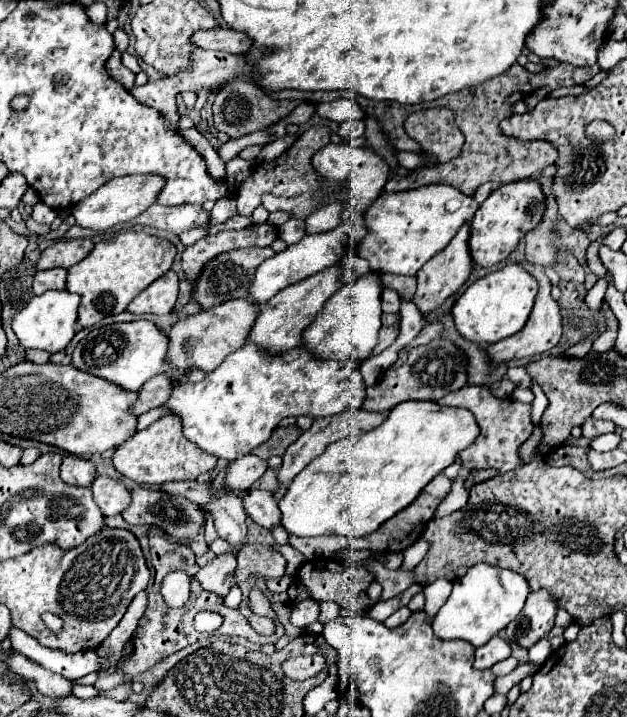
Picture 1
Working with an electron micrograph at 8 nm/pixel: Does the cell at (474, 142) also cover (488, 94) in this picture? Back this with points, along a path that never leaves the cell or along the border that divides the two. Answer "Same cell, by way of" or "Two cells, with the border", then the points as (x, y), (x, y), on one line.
Same cell, by way of (473, 135), (482, 121)

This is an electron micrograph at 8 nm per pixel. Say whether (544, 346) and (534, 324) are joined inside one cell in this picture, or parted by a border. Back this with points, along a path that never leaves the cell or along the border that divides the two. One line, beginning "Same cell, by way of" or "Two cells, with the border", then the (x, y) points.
Same cell, by way of (536, 335)

